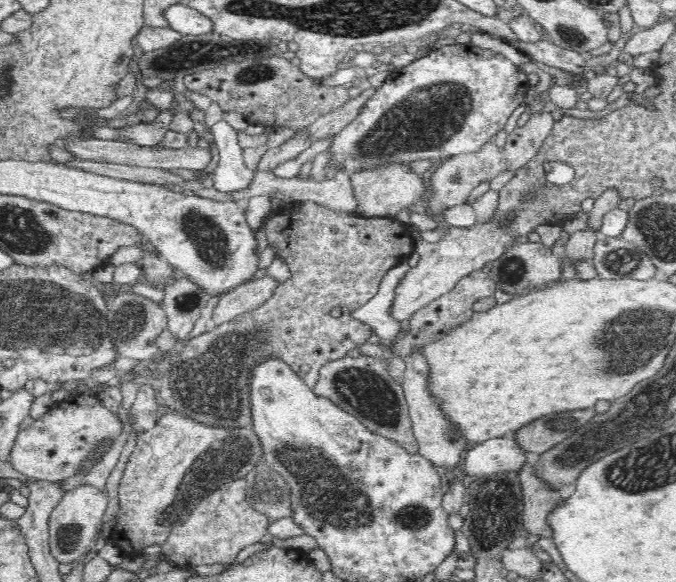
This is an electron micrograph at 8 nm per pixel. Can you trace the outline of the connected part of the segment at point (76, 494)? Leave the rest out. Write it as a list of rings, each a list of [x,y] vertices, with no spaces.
[[[90,482],[72,486],[70,490],[66,490],[62,498],[52,507],[47,518],[48,554],[56,562],[79,560],[86,551],[92,549],[107,502],[104,490]]]

